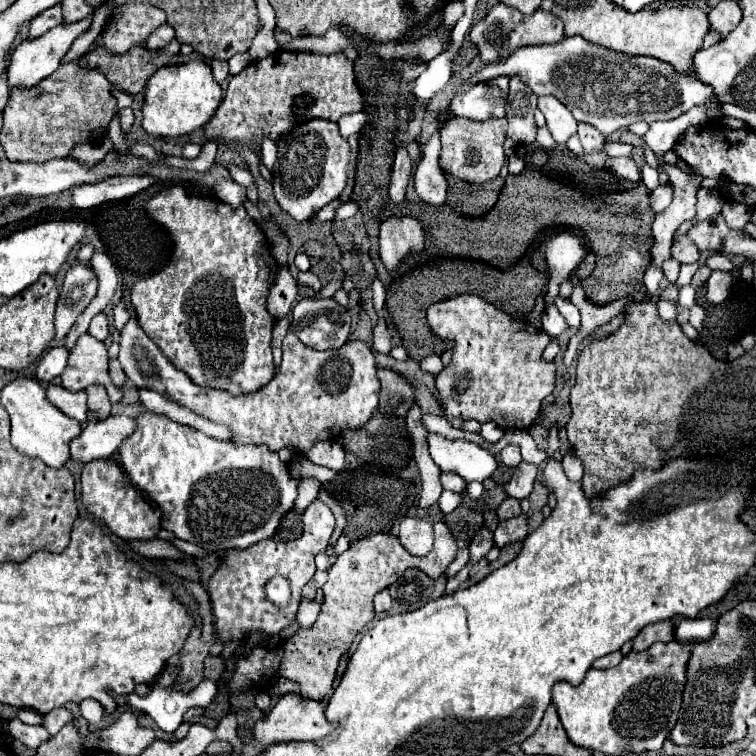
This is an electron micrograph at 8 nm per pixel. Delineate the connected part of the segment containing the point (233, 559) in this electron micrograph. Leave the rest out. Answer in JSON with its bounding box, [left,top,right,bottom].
[208,500,334,646]

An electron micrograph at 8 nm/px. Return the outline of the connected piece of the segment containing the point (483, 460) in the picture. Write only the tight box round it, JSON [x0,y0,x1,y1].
[428,434,498,482]

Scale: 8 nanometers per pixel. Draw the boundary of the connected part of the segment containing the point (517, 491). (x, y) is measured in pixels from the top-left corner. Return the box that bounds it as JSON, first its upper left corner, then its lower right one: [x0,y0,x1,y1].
[502,462,538,500]

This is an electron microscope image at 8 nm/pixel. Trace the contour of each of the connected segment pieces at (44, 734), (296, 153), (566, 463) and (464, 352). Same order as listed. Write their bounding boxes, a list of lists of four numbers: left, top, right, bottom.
[[8,718,50,748],[274,118,350,222],[562,452,584,482],[426,294,554,430]]

